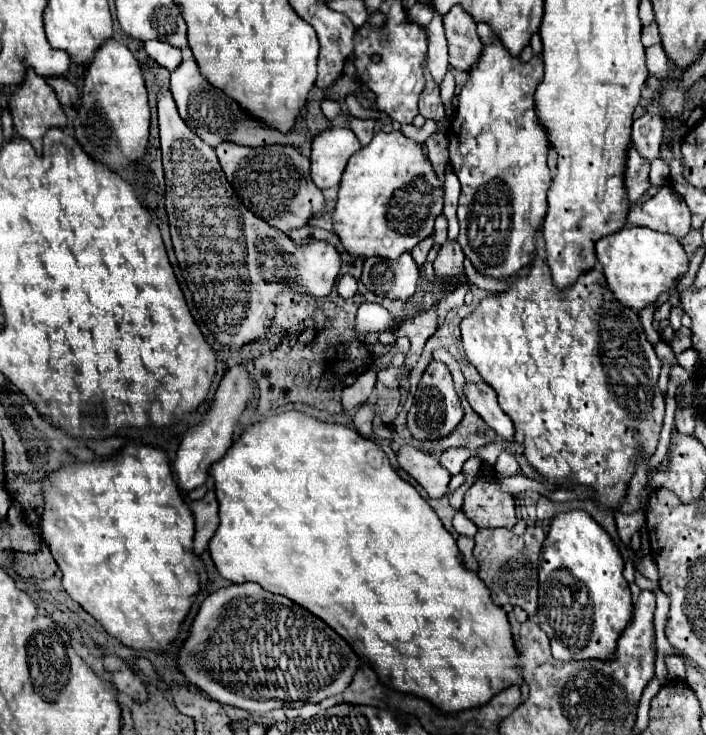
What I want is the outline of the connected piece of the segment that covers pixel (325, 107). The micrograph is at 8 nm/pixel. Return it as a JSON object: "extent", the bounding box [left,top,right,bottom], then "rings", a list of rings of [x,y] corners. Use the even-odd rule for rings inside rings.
{"extent":[322,99,340,121],"rings":[[[324,99],[322,101],[322,111],[324,111],[324,115],[330,121],[334,121],[340,115],[340,103],[338,101],[332,101],[332,99]]]}

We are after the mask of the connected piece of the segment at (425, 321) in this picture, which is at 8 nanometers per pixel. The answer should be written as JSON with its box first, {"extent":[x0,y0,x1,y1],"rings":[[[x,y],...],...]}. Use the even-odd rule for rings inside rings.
{"extent":[398,307,436,369],"rings":[[[432,307],[430,311],[424,311],[424,313],[416,313],[408,321],[404,321],[398,327],[398,331],[404,333],[412,343],[412,349],[408,351],[406,361],[404,361],[404,367],[412,369],[416,365],[416,359],[422,353],[422,347],[424,347],[426,339],[436,331],[436,307]]]}

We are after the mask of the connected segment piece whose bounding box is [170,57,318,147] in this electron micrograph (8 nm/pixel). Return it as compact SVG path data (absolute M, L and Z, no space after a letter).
M188 57L180 63L180 67L176 71L172 71L172 77L170 77L170 93L176 101L176 107L178 107L178 113L180 117L184 119L184 123L204 141L208 143L210 147L216 147L224 141L228 143L236 143L236 145L244 145L244 147L262 147L262 145L274 145L274 143L280 143L280 145L294 145L294 147L300 147L304 143L310 143L318 131L288 131L288 133L282 133L270 125L266 125L264 121L256 119L256 117L250 117L248 111L244 111L234 99L230 99L228 95L222 93L222 89L216 89L214 85L210 85L206 81L206 77L202 77L200 69L198 69L198 63L194 61L194 57Z

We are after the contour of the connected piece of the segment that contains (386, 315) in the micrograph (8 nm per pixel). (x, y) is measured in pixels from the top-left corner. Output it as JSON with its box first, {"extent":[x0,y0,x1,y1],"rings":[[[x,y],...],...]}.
{"extent":[354,303,396,335],"rings":[[[362,303],[356,313],[354,331],[360,335],[384,333],[384,331],[390,331],[394,321],[396,319],[392,317],[392,313],[386,307],[382,307],[380,303]]]}

